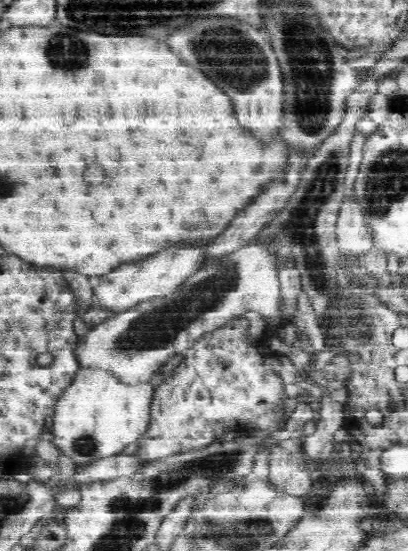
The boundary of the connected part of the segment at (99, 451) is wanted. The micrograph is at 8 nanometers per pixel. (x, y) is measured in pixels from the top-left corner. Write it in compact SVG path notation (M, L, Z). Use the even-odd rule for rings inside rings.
M80 370L54 405L52 444L72 460L76 470L124 452L126 446L138 441L146 432L153 392L150 384L122 386L103 370Z

